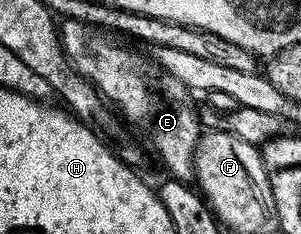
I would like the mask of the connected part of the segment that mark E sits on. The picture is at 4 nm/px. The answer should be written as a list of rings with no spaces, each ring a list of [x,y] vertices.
[[[63,20],[60,38],[70,68],[78,76],[91,81],[103,98],[107,97],[105,100],[117,110],[129,128],[131,125],[138,129],[173,180],[189,182],[194,177],[194,152],[200,136],[200,117],[190,106],[191,90],[158,65],[153,56],[133,53],[128,46],[121,45],[126,43],[92,25]]]

